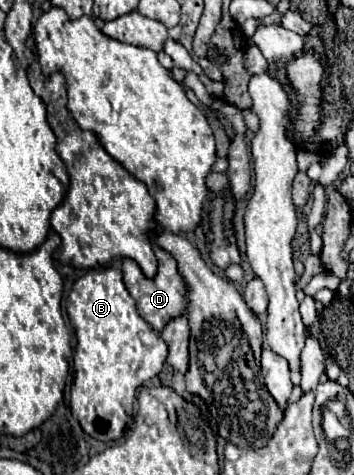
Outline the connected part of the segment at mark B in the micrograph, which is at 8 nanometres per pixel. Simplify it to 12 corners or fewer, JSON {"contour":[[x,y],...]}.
{"contour":[[118,267],[68,295],[78,341],[70,411],[120,439],[168,347]]}

